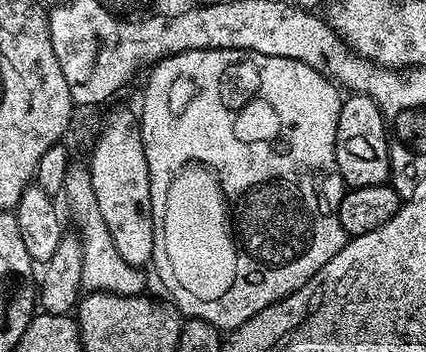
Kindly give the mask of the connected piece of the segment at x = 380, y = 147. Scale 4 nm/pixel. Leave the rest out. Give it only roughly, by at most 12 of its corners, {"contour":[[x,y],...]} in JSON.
{"contour":[[369,96],[342,99],[335,134],[349,188],[390,179],[389,134]]}

